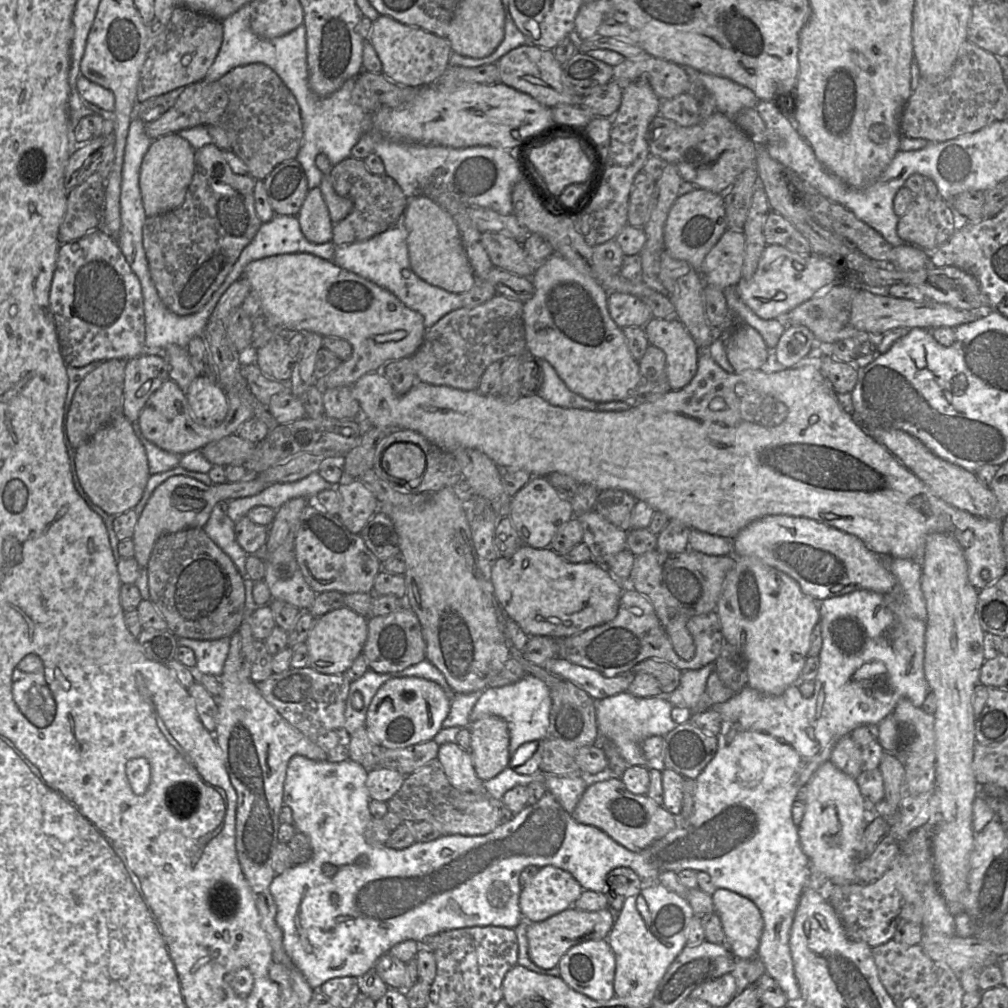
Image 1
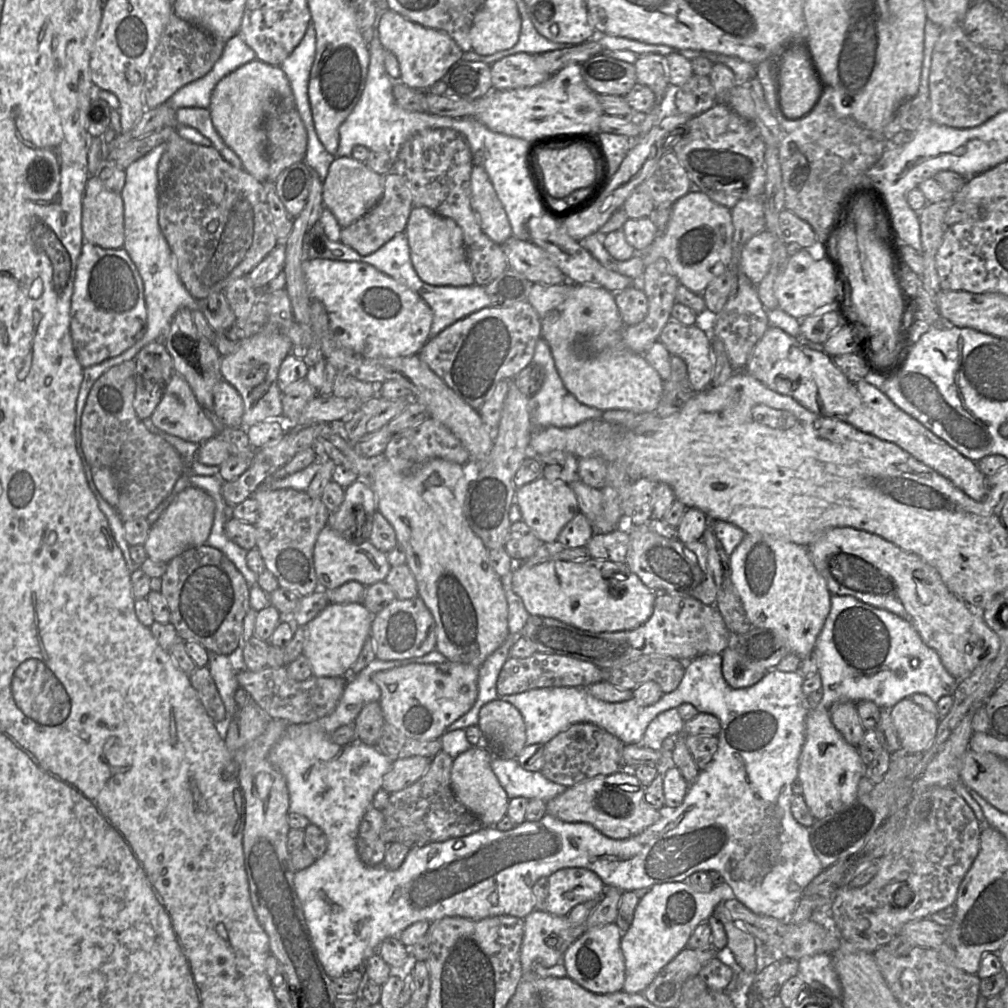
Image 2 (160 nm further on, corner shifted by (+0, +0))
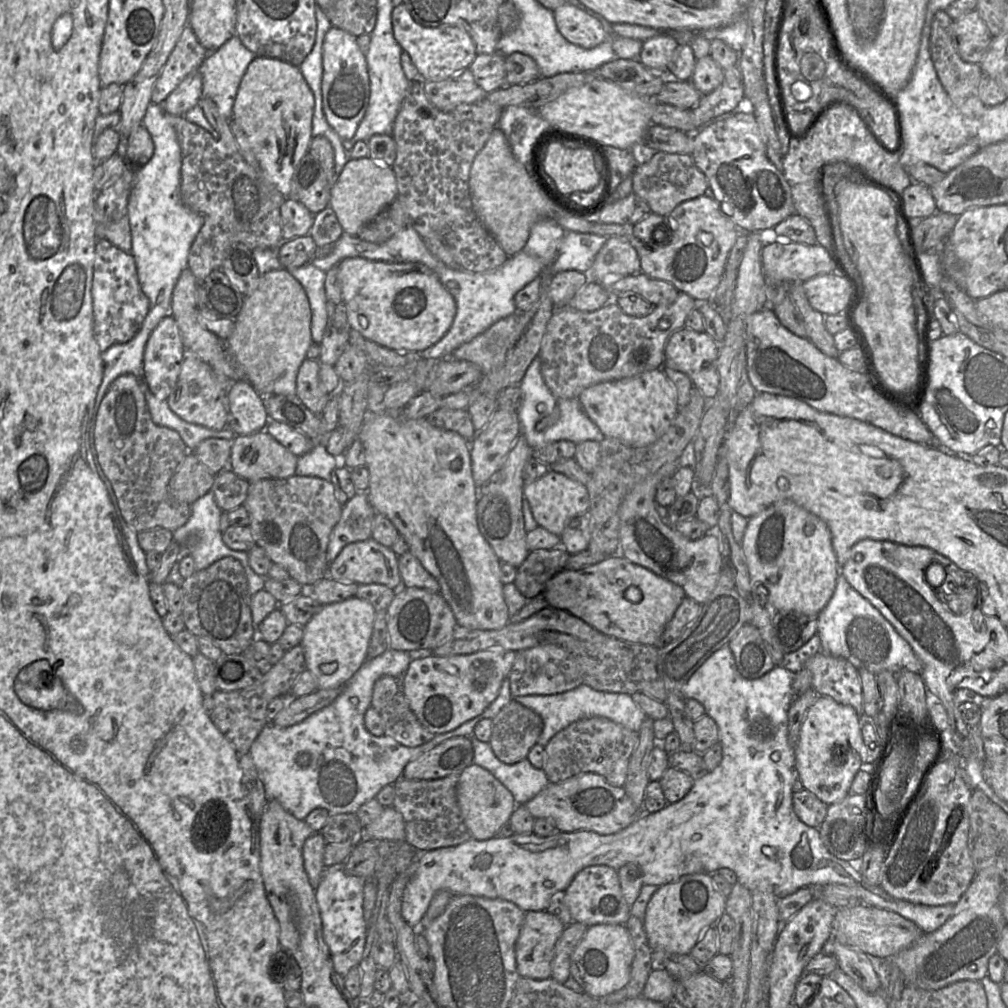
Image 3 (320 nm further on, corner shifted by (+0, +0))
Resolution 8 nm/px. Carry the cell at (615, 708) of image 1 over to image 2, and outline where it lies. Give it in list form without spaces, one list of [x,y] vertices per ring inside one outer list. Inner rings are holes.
[[[677,708],[666,710],[649,723],[641,744],[652,750],[661,751],[664,739],[684,733],[684,723]]]

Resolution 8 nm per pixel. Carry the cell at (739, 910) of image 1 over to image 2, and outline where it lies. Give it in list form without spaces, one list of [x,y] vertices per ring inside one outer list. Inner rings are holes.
[[[666,882],[650,887],[650,890],[639,900],[633,921],[629,929],[622,934],[621,950],[625,962],[625,981],[623,991],[643,993],[658,973],[683,950],[695,928],[707,922],[714,909],[724,900],[734,898],[732,889],[727,883],[712,888],[709,892],[700,891],[688,882]]]

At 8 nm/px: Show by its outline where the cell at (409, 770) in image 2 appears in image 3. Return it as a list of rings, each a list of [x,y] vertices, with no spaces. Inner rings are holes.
[[[454,737],[437,745],[410,761],[402,778],[408,780],[434,780],[460,774],[473,764],[474,750],[469,737]]]

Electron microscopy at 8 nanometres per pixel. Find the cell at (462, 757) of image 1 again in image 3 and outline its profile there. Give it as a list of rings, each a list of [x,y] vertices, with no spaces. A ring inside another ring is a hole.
[[[476,764],[466,767],[459,774],[456,796],[463,821],[476,840],[488,840],[497,836],[517,806],[511,792],[488,770]]]

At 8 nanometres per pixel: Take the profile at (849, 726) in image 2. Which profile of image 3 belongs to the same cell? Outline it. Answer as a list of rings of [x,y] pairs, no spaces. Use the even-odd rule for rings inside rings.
[[[820,651],[804,667],[811,672],[812,688],[819,695],[829,696],[839,704],[851,706],[860,716],[863,714],[859,671],[848,660]]]

